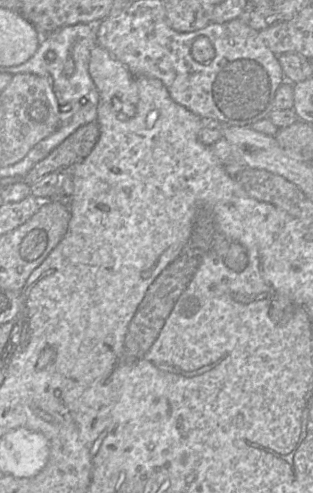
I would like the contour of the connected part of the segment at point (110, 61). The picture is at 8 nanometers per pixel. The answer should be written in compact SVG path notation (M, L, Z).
M97 44L91 51L89 73L100 99L127 118L135 115L139 100L136 78L121 61Z

